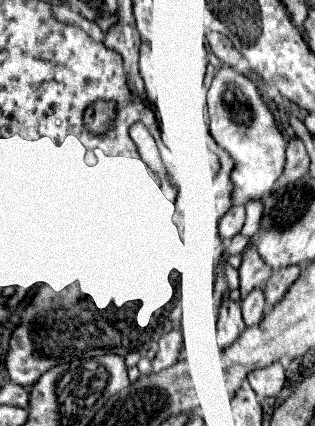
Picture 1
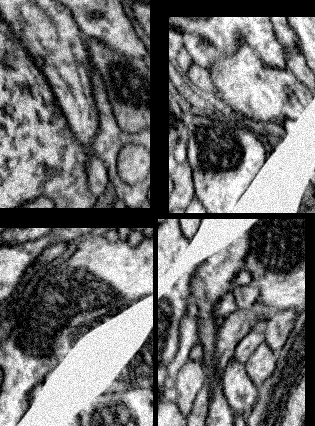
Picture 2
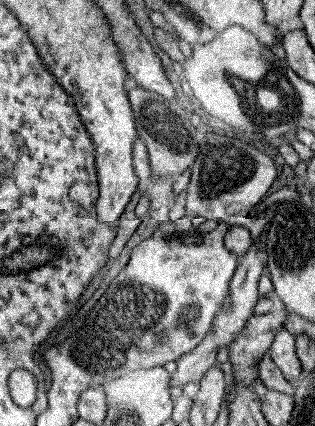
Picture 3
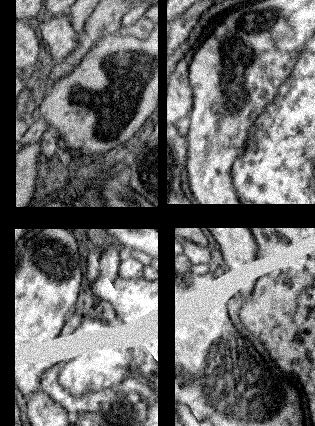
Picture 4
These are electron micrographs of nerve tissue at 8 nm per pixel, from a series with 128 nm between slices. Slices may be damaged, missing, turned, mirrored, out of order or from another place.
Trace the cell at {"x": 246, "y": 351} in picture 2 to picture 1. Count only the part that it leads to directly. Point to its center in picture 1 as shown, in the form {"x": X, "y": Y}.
{"x": 253, "y": 310}

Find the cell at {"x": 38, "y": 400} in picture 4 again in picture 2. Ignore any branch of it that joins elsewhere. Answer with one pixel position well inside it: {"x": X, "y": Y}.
{"x": 281, "y": 322}

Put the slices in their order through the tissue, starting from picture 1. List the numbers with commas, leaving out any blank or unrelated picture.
1, 2, 3, 4

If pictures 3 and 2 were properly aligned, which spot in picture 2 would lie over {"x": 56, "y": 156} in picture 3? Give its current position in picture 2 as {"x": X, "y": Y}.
{"x": 33, "y": 139}

